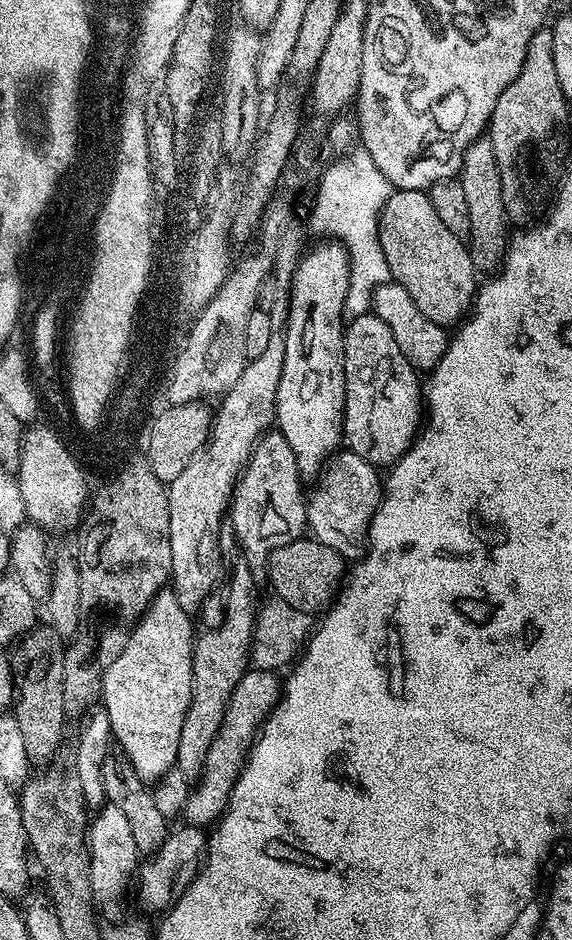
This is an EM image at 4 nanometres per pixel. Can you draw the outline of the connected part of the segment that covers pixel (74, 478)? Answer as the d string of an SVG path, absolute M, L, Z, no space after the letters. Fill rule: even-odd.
M46 426L29 427L20 442L18 479L22 502L26 502L28 520L49 533L72 528L79 520L81 523L90 500L89 477L84 472L78 472L78 468L66 454L68 448L69 445Z

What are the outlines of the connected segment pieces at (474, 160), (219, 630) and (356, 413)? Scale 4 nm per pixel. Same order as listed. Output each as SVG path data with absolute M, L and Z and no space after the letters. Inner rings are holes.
M487 138L475 140L462 158L458 173L462 194L466 194L466 206L470 206L470 234L466 241L472 267L477 273L492 274L503 265L510 247L510 221L502 202L502 178L498 172L498 158L494 158L494 146Z
M240 562L228 580L228 597L224 600L224 617L220 625L201 636L199 633L192 645L192 701L186 710L186 722L182 722L182 738L178 738L176 755L176 767L188 778L199 777L206 750L210 750L210 742L214 742L218 734L222 714L226 714L226 702L230 702L234 686L238 686L250 668L252 631L258 611L256 584L252 576L253 569L247 563Z
M374 314L351 317L344 330L344 440L347 451L377 466L391 466L407 452L422 424L422 380L398 350L394 334Z

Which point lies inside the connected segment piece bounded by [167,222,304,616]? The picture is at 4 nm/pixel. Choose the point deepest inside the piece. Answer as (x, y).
(200, 495)

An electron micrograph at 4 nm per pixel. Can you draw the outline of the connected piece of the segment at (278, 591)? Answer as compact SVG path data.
M303 536L271 554L266 573L275 597L311 616L327 611L335 600L346 576L345 557L316 539Z

